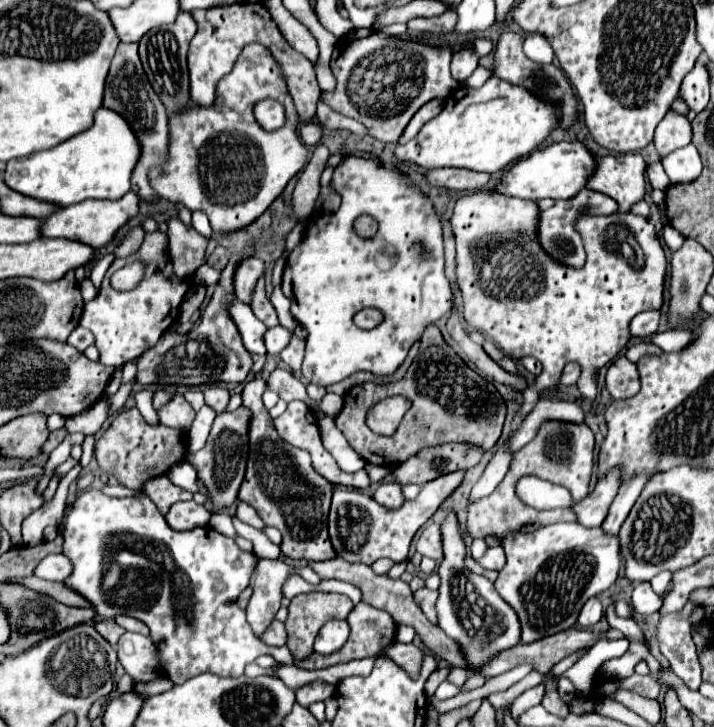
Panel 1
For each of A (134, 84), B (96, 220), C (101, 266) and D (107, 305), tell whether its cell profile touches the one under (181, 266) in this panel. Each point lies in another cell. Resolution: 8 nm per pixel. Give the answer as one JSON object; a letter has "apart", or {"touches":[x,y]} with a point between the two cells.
{"A":"apart","B":"apart","C":"apart","D":{"touches":[172,260]}}

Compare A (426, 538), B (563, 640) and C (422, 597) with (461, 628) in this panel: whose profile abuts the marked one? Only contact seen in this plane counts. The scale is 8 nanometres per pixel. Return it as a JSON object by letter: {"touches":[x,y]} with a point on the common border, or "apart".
{"A":{"touches":[442,544]},"B":{"touches":[497,653]},"C":{"touches":[435,608]}}

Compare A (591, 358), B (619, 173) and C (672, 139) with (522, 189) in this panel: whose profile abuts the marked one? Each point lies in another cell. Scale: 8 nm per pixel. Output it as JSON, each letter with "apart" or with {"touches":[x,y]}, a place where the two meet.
{"A":{"touches":[512,196]},"B":{"touches":[592,172]},"C":"apart"}

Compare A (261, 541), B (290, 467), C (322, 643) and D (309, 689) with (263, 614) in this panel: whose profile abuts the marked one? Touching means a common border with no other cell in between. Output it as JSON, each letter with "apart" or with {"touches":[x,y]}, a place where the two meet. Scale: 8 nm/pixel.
{"A":{"touches":[270,558]},"B":{"touches":[288,559]},"C":"apart","D":"apart"}

